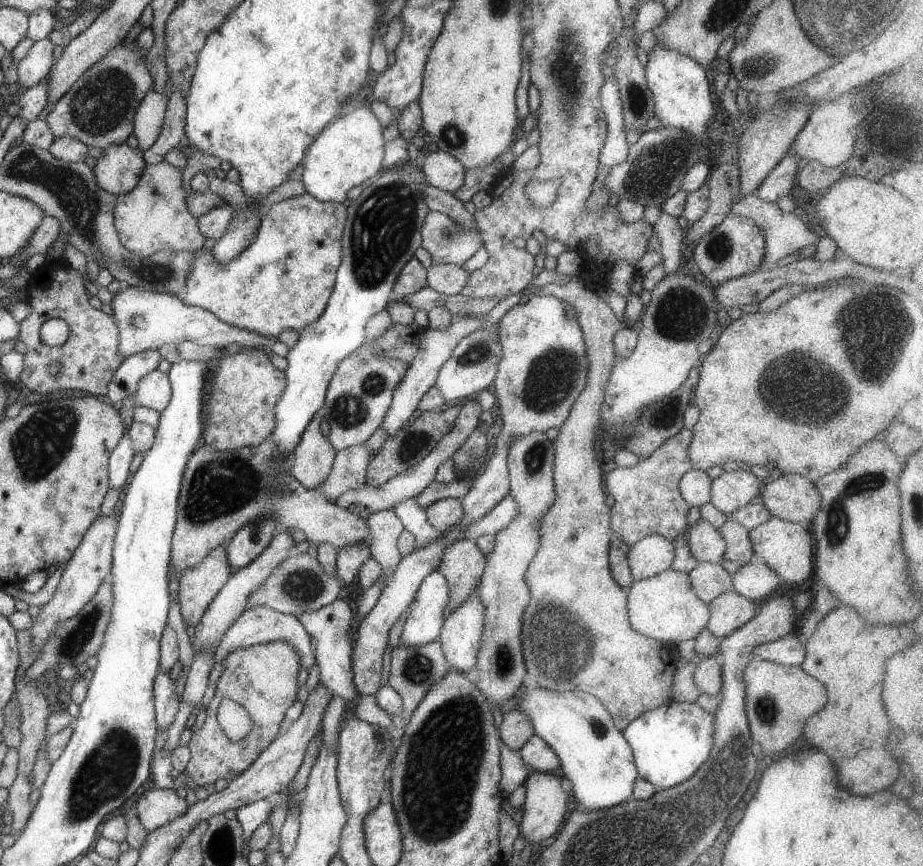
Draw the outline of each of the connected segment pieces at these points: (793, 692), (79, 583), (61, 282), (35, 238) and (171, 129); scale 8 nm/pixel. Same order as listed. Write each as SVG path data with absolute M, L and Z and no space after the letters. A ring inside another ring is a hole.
M753 656L742 672L744 711L752 740L761 747L761 754L781 752L801 736L805 721L826 701L823 684L801 667L790 667Z
M113 512L107 516L97 514L93 519L93 522L89 525L89 528L85 531L85 534L83 534L81 542L79 542L75 547L75 550L72 552L71 558L66 562L52 598L42 606L37 618L32 618L32 625L28 630L31 633L31 636L33 636L33 646L31 646L30 649L32 649L35 657L38 655L39 649L47 640L49 634L58 627L59 623L75 616L75 613L93 596L93 594L95 594L103 577L110 572L112 567L112 542L116 533L118 518L119 516L115 515Z
M65 260L44 262L37 271L30 274L25 290L31 312L20 322L19 334L16 336L16 339L23 342L27 348L25 354L22 354L24 363L18 376L19 385L42 393L53 392L53 390L83 390L85 394L105 395L115 370L124 360L124 356L118 352L118 328L112 316L89 305L87 301L89 294L83 287L83 279ZM47 319L61 319L67 323L70 332L69 342L64 342L58 347L50 347L42 343L38 330Z
M44 215L39 226L34 230L31 240L19 251L14 254L10 261L18 262L19 265L25 265L29 257L34 254L45 254L46 250L56 241L59 241L61 235L60 224L56 218Z
M171 89L163 119L161 130L155 142L142 152L147 165L154 165L163 161L163 156L173 147L181 144L184 138L184 123L186 122L186 99L176 89Z

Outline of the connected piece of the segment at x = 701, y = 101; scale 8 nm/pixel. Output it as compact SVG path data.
M656 43L644 66L647 86L654 100L655 127L675 127L688 135L701 136L710 126L713 102L704 68L692 58Z

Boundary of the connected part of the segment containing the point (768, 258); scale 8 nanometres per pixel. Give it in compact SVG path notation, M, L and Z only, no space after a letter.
M755 192L745 195L743 198L737 198L737 202L730 205L730 213L751 219L761 230L764 236L764 255L760 262L761 270L771 269L776 262L787 255L794 255L807 244L814 244L815 234L809 232L807 226L793 213L783 212L777 203L770 203L761 200Z

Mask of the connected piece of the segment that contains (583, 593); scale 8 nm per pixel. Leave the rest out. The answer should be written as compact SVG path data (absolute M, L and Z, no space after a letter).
M573 275L563 285L543 285L531 294L558 298L575 312L586 346L588 371L585 388L571 405L567 418L558 427L557 437L552 442L554 499L540 516L536 530L540 543L523 575L529 591L520 630L524 663L527 672L535 675L538 687L555 692L581 691L598 698L611 715L613 724L622 731L640 714L671 699L670 686L676 660L672 658L673 650L670 647L651 637L644 637L631 628L626 611L628 589L619 586L609 570L608 548L613 537L610 532L610 508L605 504L599 463L593 458L592 446L593 435L599 426L604 386L615 358L612 340L614 334L623 328L623 322L617 321L607 303L593 290L587 289L579 276Z

